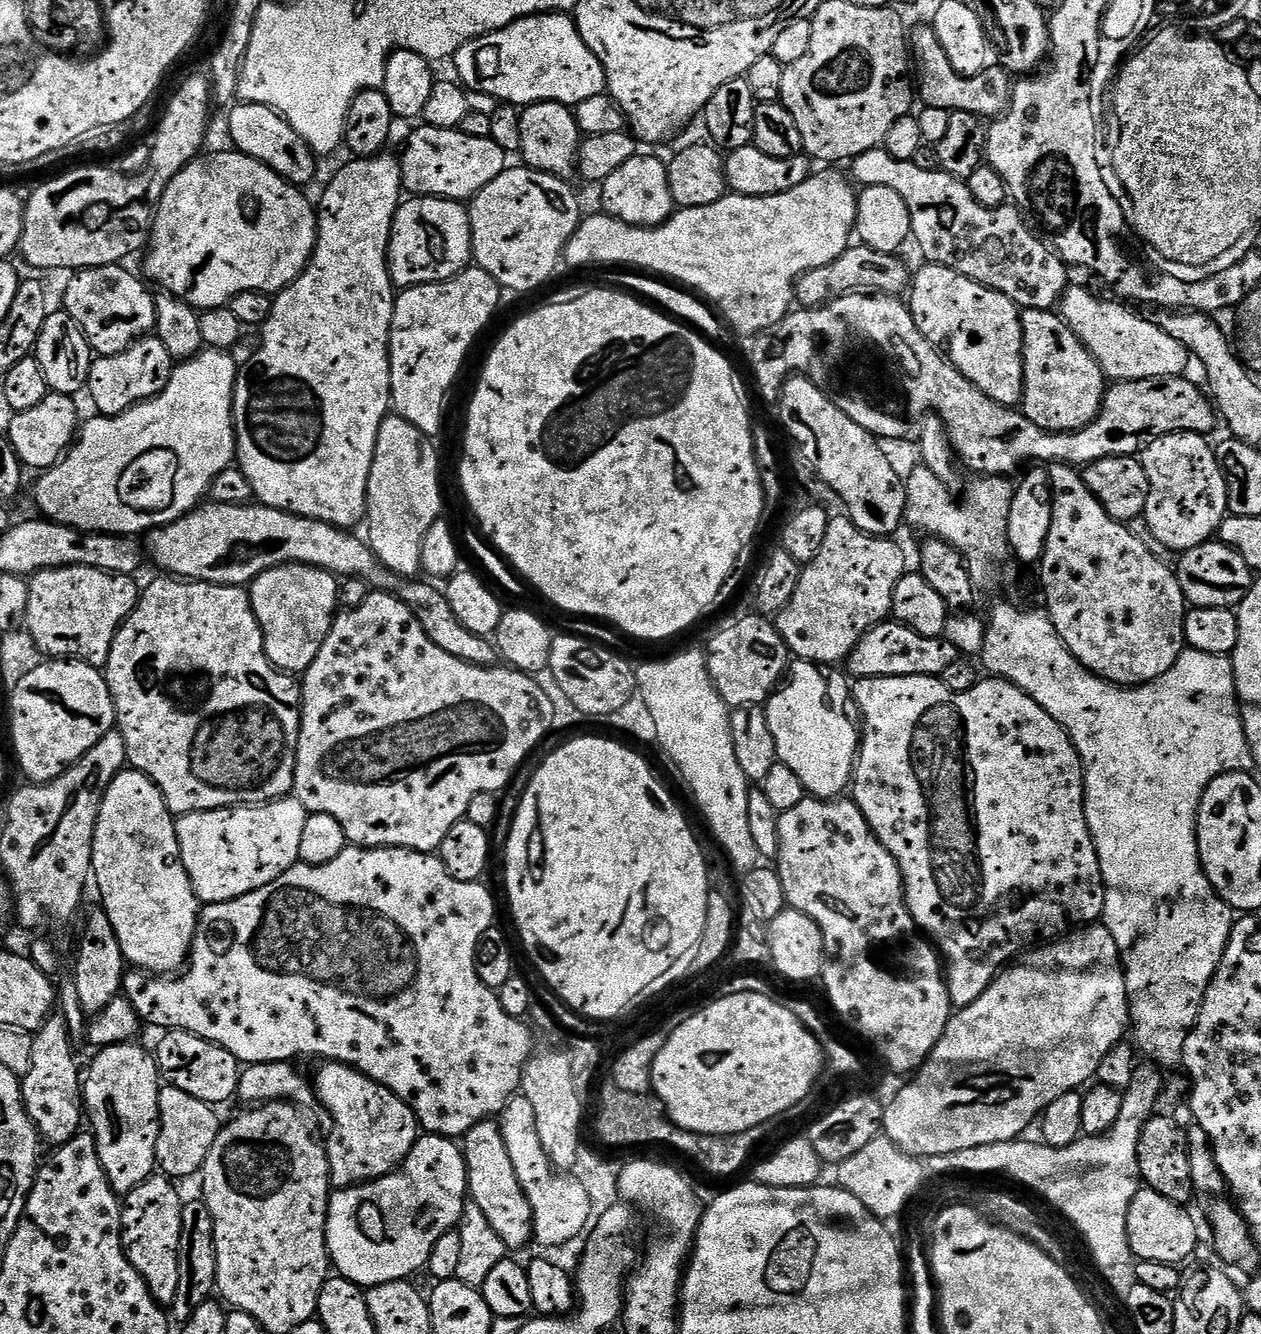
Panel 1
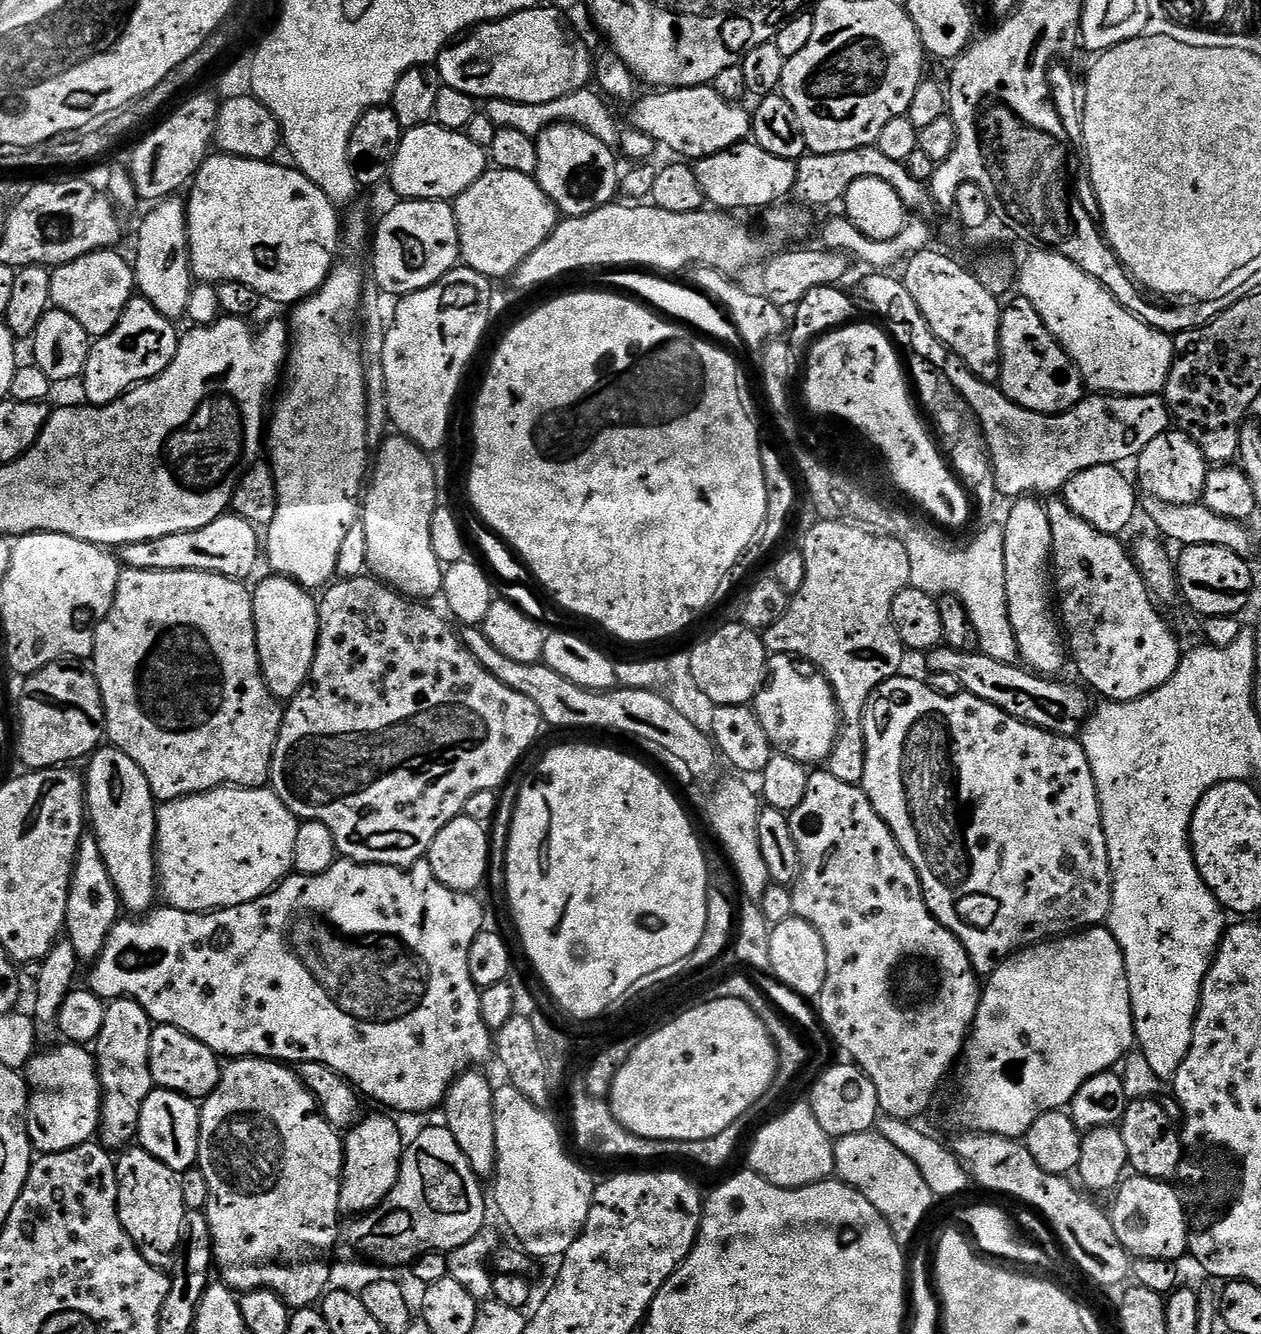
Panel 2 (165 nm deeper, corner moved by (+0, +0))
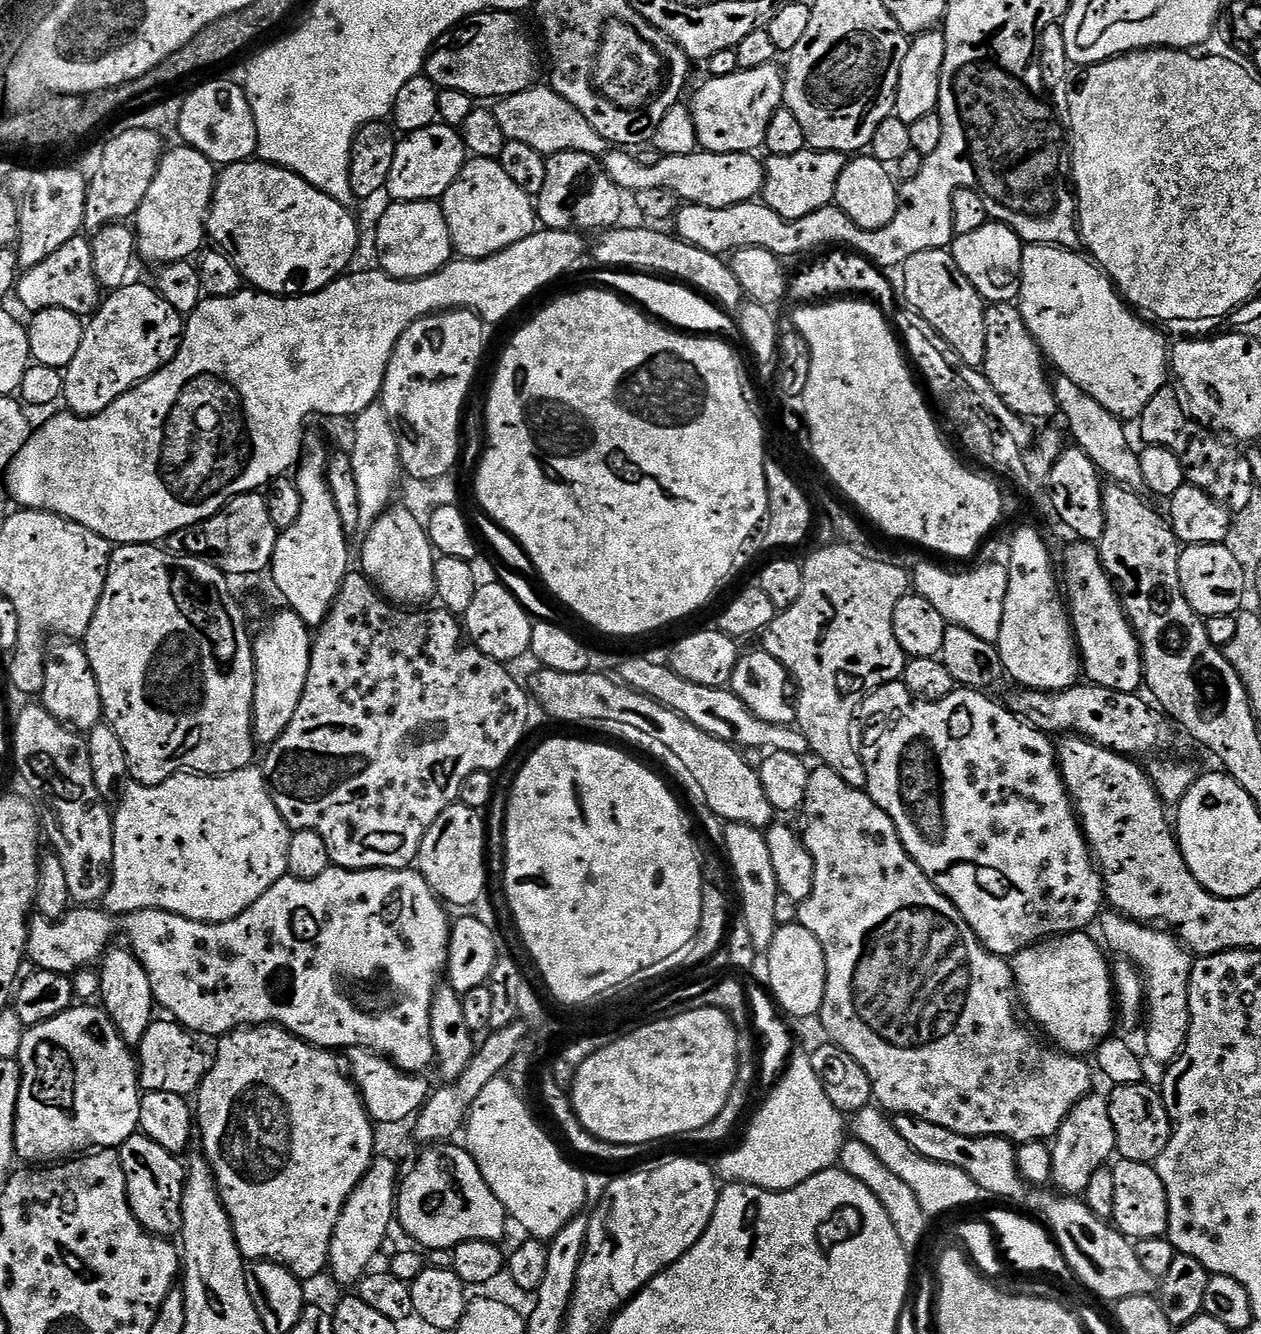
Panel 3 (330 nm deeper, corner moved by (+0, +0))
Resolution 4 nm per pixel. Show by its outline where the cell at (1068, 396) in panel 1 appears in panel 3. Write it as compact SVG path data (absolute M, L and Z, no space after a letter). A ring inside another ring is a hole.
M993 303L986 311L986 334L989 342L986 346L982 372L988 375L987 383L1006 402L1010 411L1016 412L1019 416L1033 418L1032 416L1056 416L1056 395L1052 389L1053 381L1042 369L1028 368L1028 356L1024 352L1015 352L1004 340L996 340L996 336L1028 336L1028 327L1024 319L1020 317L1019 307L1011 303Z

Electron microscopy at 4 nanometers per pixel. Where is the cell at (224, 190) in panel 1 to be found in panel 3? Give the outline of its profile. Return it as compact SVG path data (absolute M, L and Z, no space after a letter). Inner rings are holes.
M253 158L219 169L206 232L211 243L213 240L216 243L213 245L231 258L241 277L247 283L249 280L253 289L285 298L313 296L353 267L352 259L360 244L360 228L348 211L345 205L303 180L297 172Z

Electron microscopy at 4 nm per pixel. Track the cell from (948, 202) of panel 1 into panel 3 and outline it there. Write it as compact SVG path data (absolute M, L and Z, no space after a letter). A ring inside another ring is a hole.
M805 150L789 156L769 155L767 159L764 170L762 202L766 206L770 206L770 210L782 214L782 218L803 218L805 214L814 214L814 210L822 210L826 205L835 201L838 178L846 163L845 153Z

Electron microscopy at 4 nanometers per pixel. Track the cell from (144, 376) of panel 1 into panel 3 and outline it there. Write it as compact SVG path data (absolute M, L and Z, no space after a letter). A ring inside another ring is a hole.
M128 282L113 291L87 321L82 346L74 362L63 369L63 403L78 416L97 416L122 394L126 394L175 358L184 339L185 317L159 291Z

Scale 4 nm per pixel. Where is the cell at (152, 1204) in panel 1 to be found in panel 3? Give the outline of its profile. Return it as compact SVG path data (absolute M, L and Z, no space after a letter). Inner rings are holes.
M143 1134L131 1136L119 1149L120 1165L128 1183L128 1201L132 1213L147 1232L153 1236L176 1238L184 1226L184 1186L186 1183L185 1165L180 1165L177 1153L166 1150L154 1142L154 1138Z

